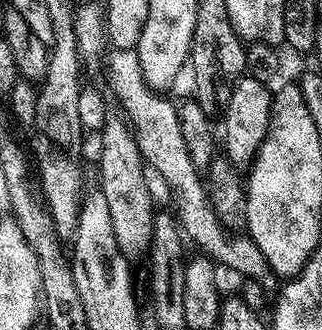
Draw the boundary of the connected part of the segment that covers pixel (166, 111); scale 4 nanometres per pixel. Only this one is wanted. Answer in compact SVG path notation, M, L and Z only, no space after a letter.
M113 50L107 64L108 62L113 90L117 93L116 101L132 127L145 166L152 173L154 170L169 185L169 194L173 197L172 209L175 211L182 235L192 245L194 242L201 249L198 251L218 267L226 266L227 269L241 274L242 279L250 278L261 282L267 292L276 291L279 276L269 268L263 252L259 252L248 233L241 232L238 233L241 234L238 238L229 238L230 231L221 223L219 216L215 216L215 208L209 205L209 191L203 181L202 171L195 164L191 164L191 156L187 156L187 144L183 144L183 132L179 132L177 106L161 95L164 93L150 86L139 64L136 50Z

